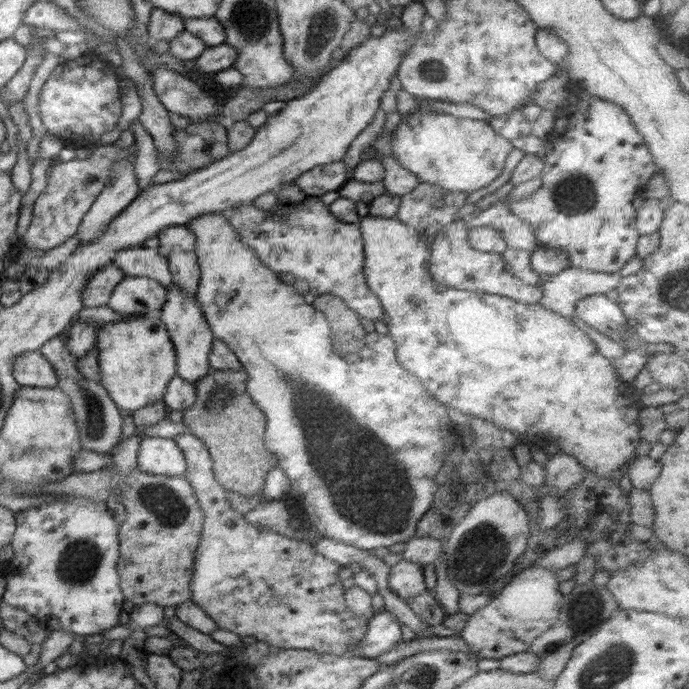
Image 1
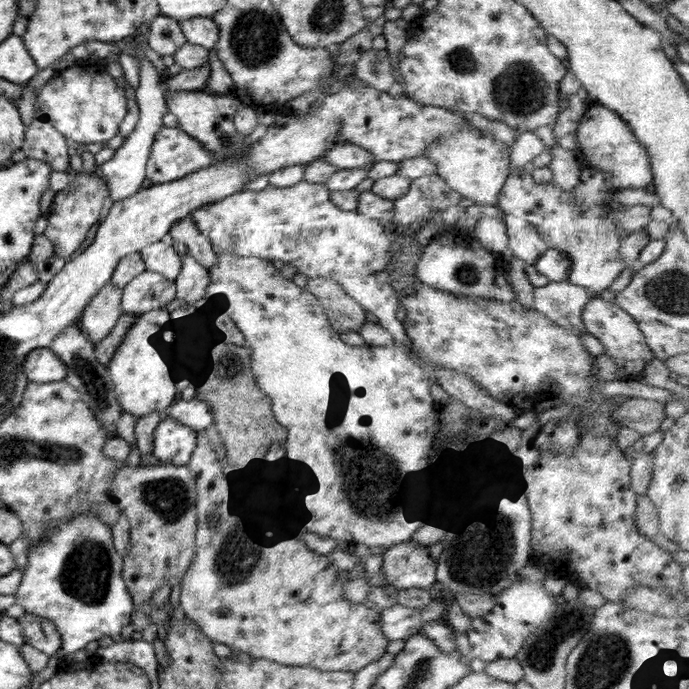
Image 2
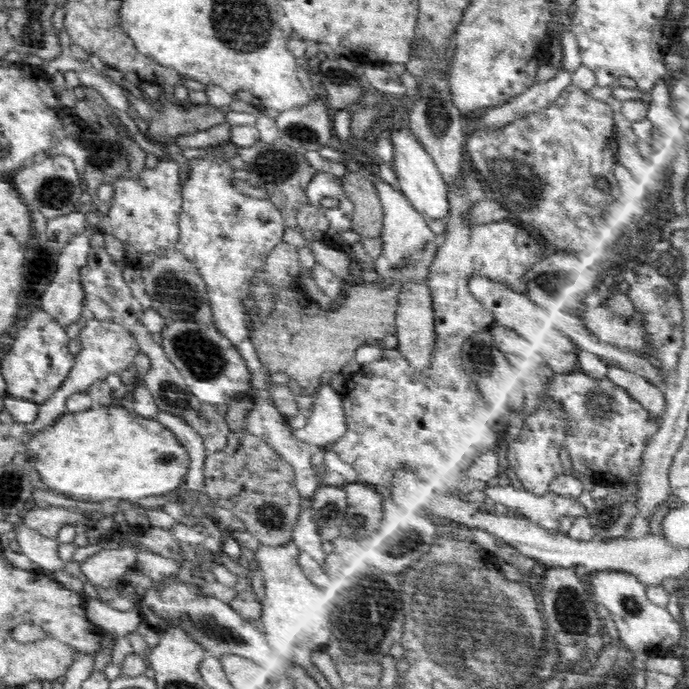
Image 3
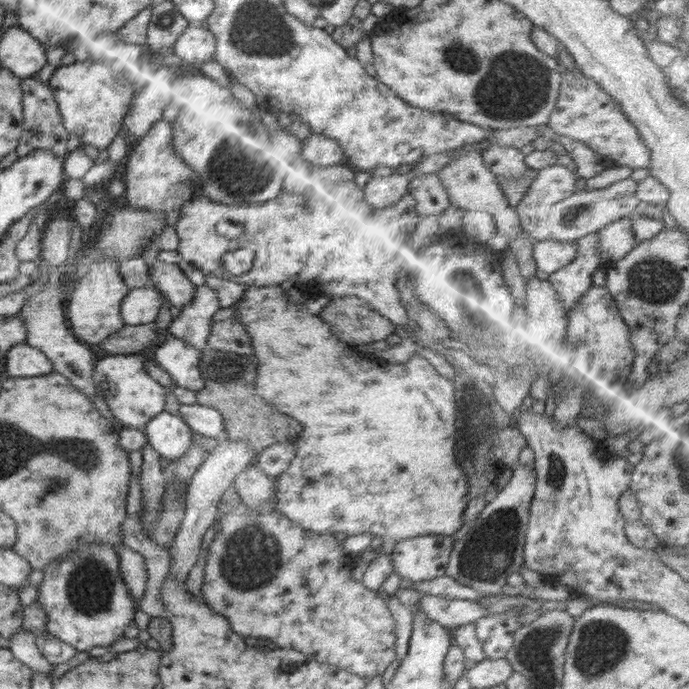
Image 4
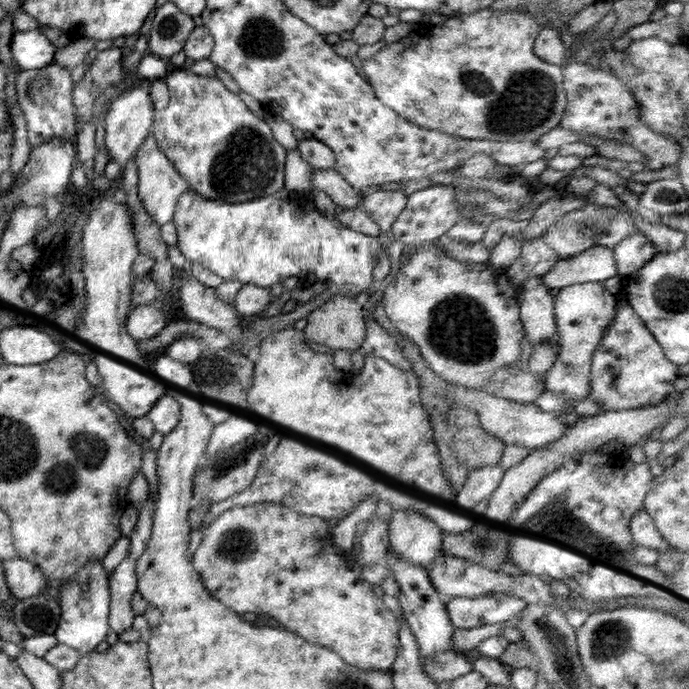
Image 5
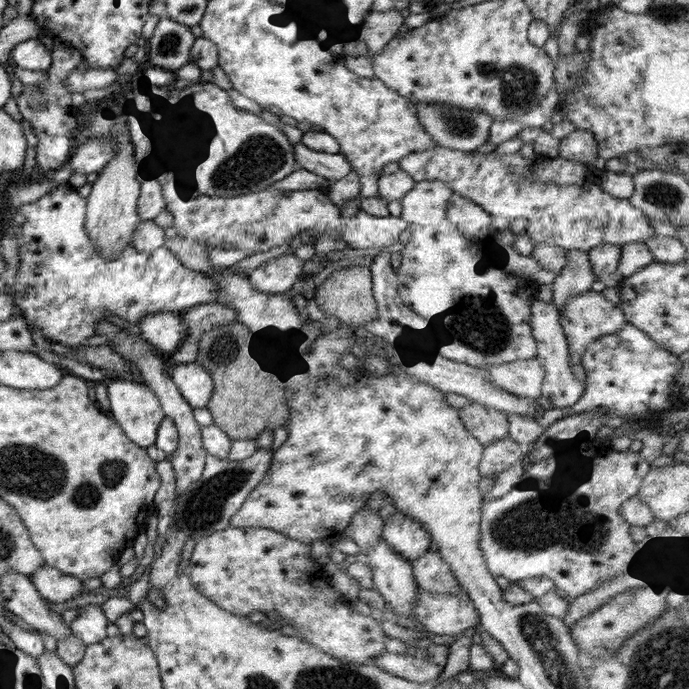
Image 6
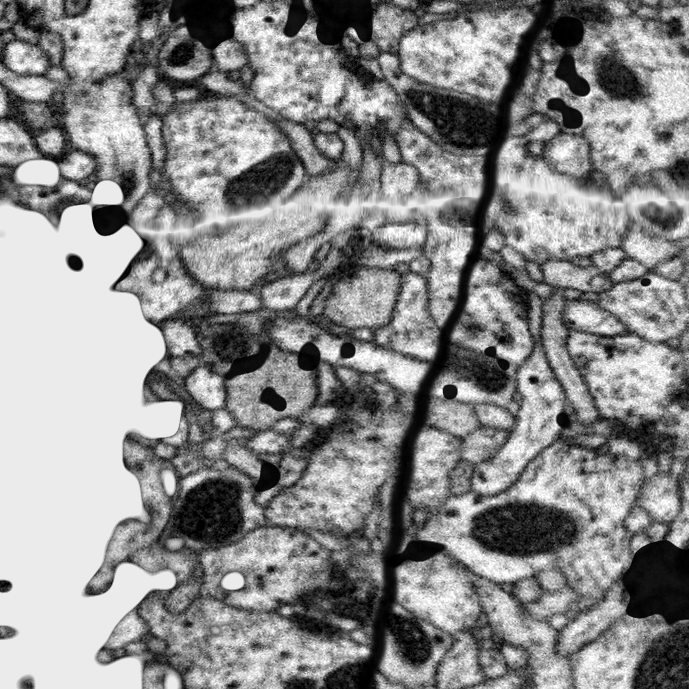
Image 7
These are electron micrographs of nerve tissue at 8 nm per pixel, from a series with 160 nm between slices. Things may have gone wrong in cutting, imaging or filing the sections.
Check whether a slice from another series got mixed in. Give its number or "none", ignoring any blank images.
3

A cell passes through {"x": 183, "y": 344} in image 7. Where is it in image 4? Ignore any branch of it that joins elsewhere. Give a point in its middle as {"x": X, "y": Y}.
{"x": 140, "y": 307}

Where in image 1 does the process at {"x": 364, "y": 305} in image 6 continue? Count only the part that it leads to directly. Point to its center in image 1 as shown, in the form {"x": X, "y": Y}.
{"x": 347, "y": 334}

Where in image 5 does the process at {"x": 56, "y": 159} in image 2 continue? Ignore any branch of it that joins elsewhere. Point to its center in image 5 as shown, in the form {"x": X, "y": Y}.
{"x": 45, "y": 98}

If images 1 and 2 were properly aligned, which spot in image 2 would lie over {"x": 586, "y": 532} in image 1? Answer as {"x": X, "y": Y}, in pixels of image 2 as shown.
{"x": 586, "y": 529}

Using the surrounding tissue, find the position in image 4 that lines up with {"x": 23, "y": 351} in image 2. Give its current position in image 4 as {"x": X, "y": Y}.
{"x": 10, "y": 351}

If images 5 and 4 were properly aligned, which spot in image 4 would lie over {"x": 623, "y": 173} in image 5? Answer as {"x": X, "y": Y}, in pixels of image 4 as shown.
{"x": 610, "y": 167}

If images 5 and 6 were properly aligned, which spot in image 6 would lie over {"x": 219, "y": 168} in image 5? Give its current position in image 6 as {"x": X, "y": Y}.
{"x": 221, "y": 162}

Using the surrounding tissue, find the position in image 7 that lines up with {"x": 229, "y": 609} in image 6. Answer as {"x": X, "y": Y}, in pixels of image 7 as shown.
{"x": 255, "y": 612}

